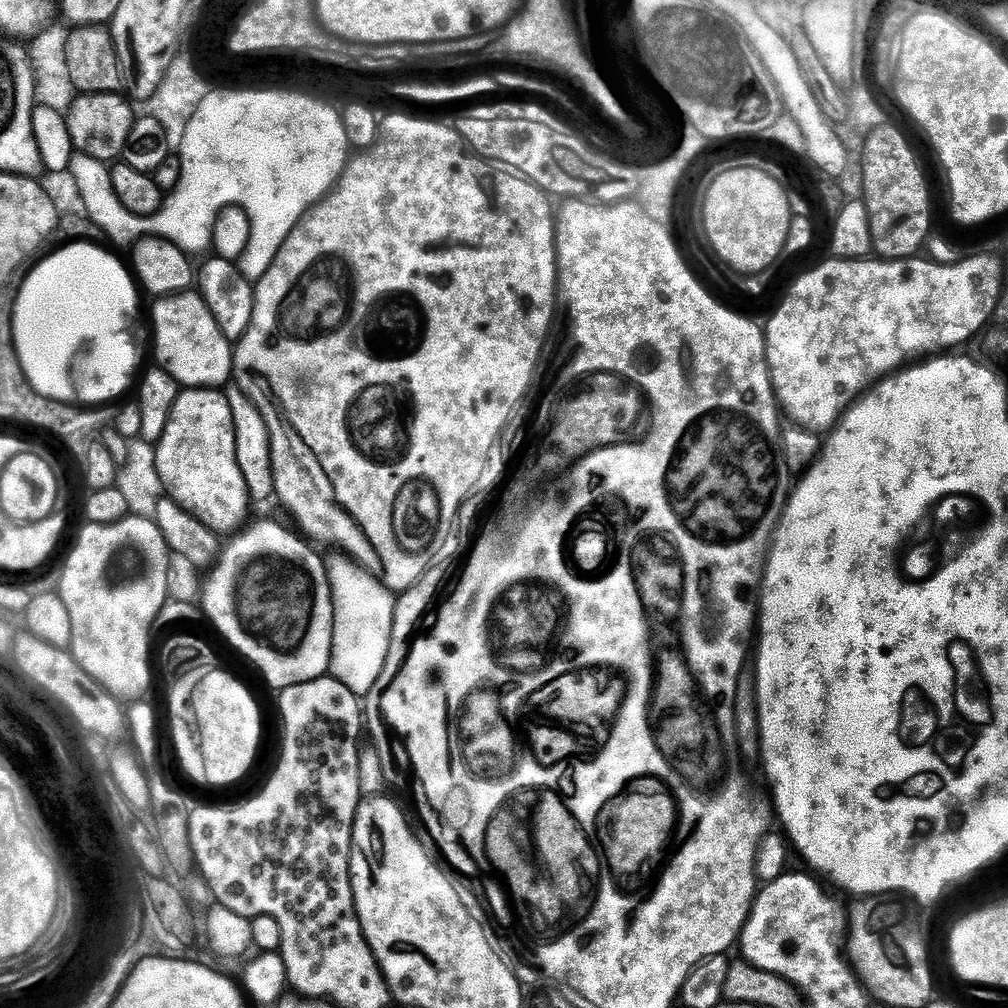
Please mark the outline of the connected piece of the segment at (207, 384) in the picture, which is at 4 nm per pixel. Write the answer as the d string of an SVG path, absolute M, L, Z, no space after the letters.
M185 290L155 301L152 308L152 332L156 335L155 363L169 372L185 389L219 389L233 379L233 341L226 339L214 314L206 306L199 291Z

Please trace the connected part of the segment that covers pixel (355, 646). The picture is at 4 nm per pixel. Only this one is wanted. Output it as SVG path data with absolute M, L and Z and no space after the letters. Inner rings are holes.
M344 554L328 556L328 581L334 602L334 638L332 639L331 675L354 695L364 698L378 682L386 654L390 650L390 634L394 626L397 597L384 581L371 576L355 560Z

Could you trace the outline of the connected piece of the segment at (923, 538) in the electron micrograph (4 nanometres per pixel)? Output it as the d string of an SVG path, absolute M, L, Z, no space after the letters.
M944 492L944 496L936 496L924 512L920 512L920 520L904 532L904 540L896 544L896 560L892 560L892 572L900 576L900 584L912 584L912 588L924 588L924 584L932 584L940 572L948 572L956 560L964 560L984 536L988 536L988 528L992 528L992 508L988 508L988 500L984 496L976 496L976 492Z

